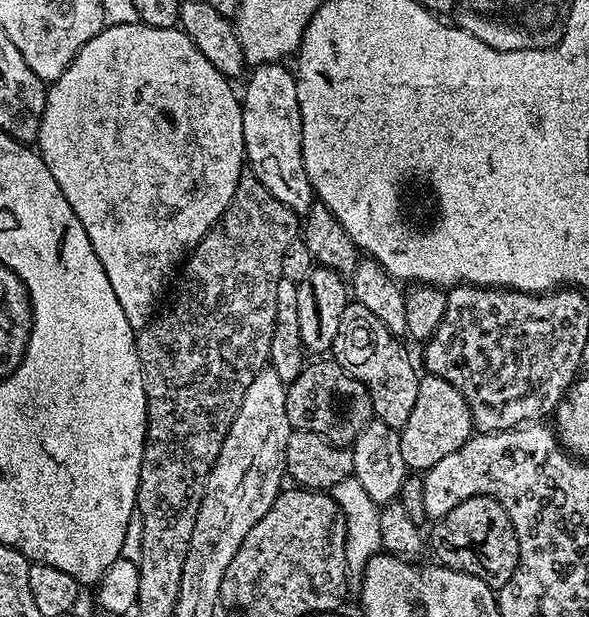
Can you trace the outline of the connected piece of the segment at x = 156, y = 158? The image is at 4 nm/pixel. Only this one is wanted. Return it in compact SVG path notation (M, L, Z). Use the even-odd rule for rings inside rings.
M139 22L130 26L106 26L70 62L68 69L57 80L47 85L48 97L46 106L42 110L42 122L34 141L40 157L46 162L50 174L54 174L54 182L62 194L66 194L66 202L78 214L78 222L86 230L90 238L90 246L94 246L94 254L98 254L98 262L106 270L106 278L110 278L110 286L114 286L114 294L118 298L118 306L126 314L126 322L130 322L133 330L139 330L154 319L154 312L148 307L165 295L170 281L178 266L183 265L187 255L196 247L205 236L219 222L224 215L226 206L234 198L234 190L238 186L238 178L245 171L246 157L244 155L244 139L242 138L242 103L241 97L231 88L229 77L224 76L202 55L202 50L190 42L190 38L179 27L155 28L149 24Z

